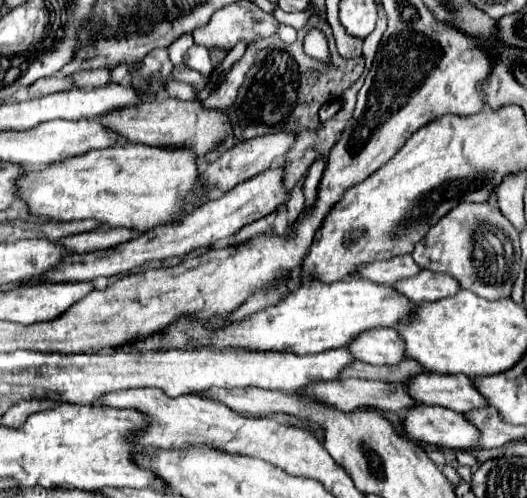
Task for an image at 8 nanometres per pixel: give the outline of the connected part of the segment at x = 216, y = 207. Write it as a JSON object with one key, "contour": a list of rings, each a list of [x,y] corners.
{"contour":[[[284,166],[268,168],[268,170],[252,176],[250,180],[240,182],[238,186],[224,192],[222,196],[206,202],[204,206],[200,206],[200,210],[194,210],[192,214],[188,214],[188,218],[184,218],[184,222],[180,222],[180,226],[168,226],[168,230],[152,230],[152,234],[140,234],[134,240],[128,240],[124,244],[106,248],[106,250],[76,254],[76,258],[72,258],[72,262],[68,262],[68,266],[64,266],[64,270],[56,270],[56,274],[52,274],[52,278],[48,278],[48,280],[52,280],[52,282],[68,282],[68,280],[82,282],[82,280],[94,280],[100,276],[110,278],[116,274],[130,272],[132,268],[138,268],[152,260],[184,258],[192,250],[206,248],[218,240],[226,240],[226,238],[234,236],[242,226],[276,212],[278,206],[288,202],[284,174],[286,174]]]}

